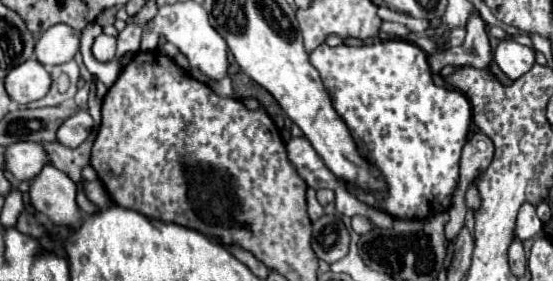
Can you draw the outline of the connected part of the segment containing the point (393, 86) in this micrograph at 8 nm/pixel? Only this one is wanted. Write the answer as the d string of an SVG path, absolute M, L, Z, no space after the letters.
M400 39L362 47L328 47L322 43L312 51L310 63L318 69L358 153L380 171L386 183L384 189L372 193L338 179L344 189L394 219L424 221L448 211L458 189L460 151L466 143L472 109L460 91L432 83L426 53Z

